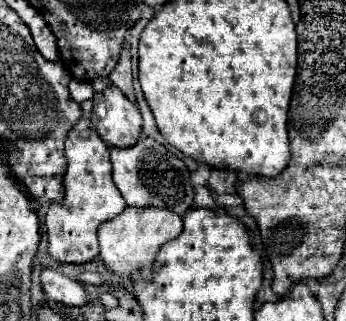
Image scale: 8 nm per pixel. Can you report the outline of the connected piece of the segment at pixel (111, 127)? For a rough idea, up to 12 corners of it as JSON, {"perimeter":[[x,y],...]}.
{"perimeter":[[116,86],[96,92],[90,120],[104,144],[126,148],[142,130]]}

